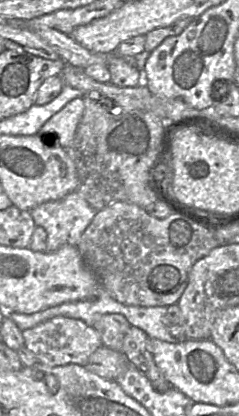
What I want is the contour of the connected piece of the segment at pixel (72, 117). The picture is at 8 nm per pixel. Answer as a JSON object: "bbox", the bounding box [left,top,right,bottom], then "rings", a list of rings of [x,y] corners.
{"bbox":[37,97,84,149],"rings":[[[78,97],[71,100],[47,120],[37,134],[42,137],[45,133],[54,132],[58,135],[58,145],[64,149],[69,148],[84,113],[84,107],[83,98]]]}

